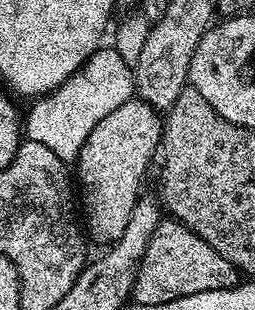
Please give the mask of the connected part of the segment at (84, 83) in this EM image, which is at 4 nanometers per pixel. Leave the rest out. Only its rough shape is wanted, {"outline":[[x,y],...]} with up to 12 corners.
{"outline":[[98,48],[32,104],[24,136],[76,162],[134,98],[132,66]]}

